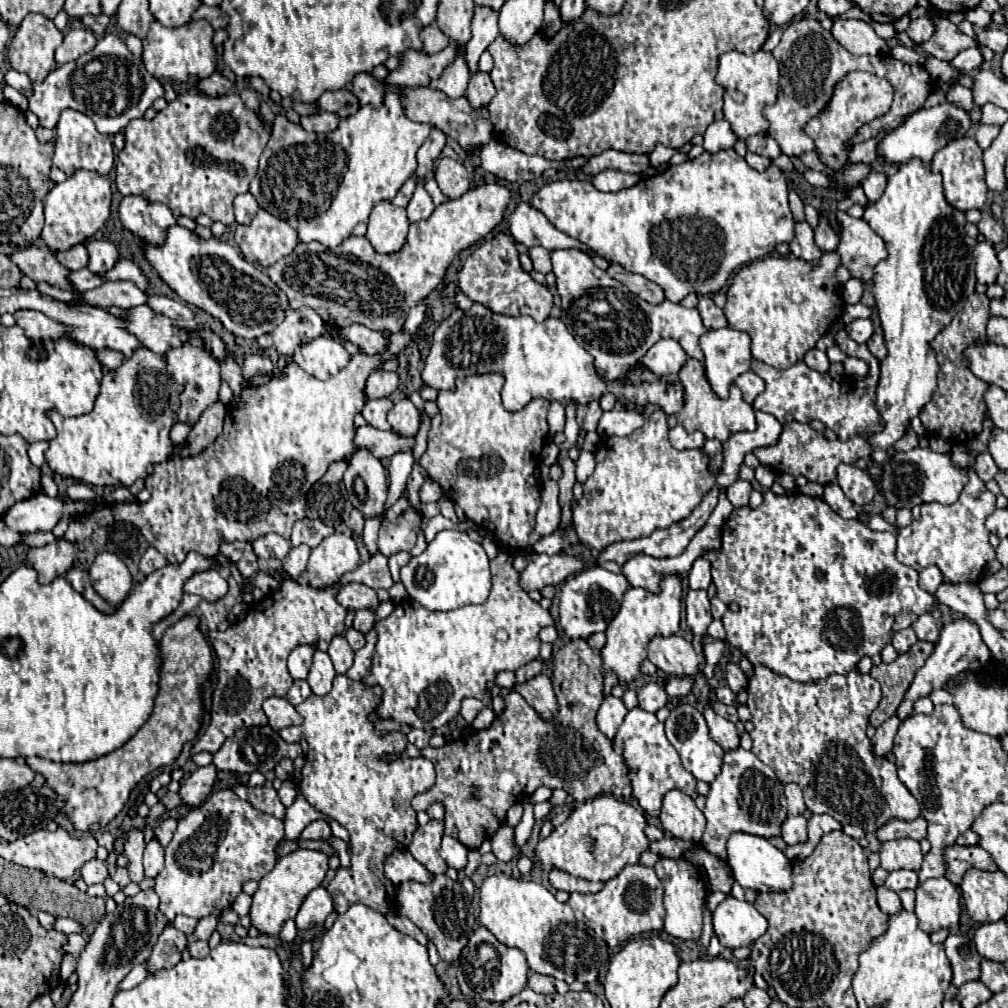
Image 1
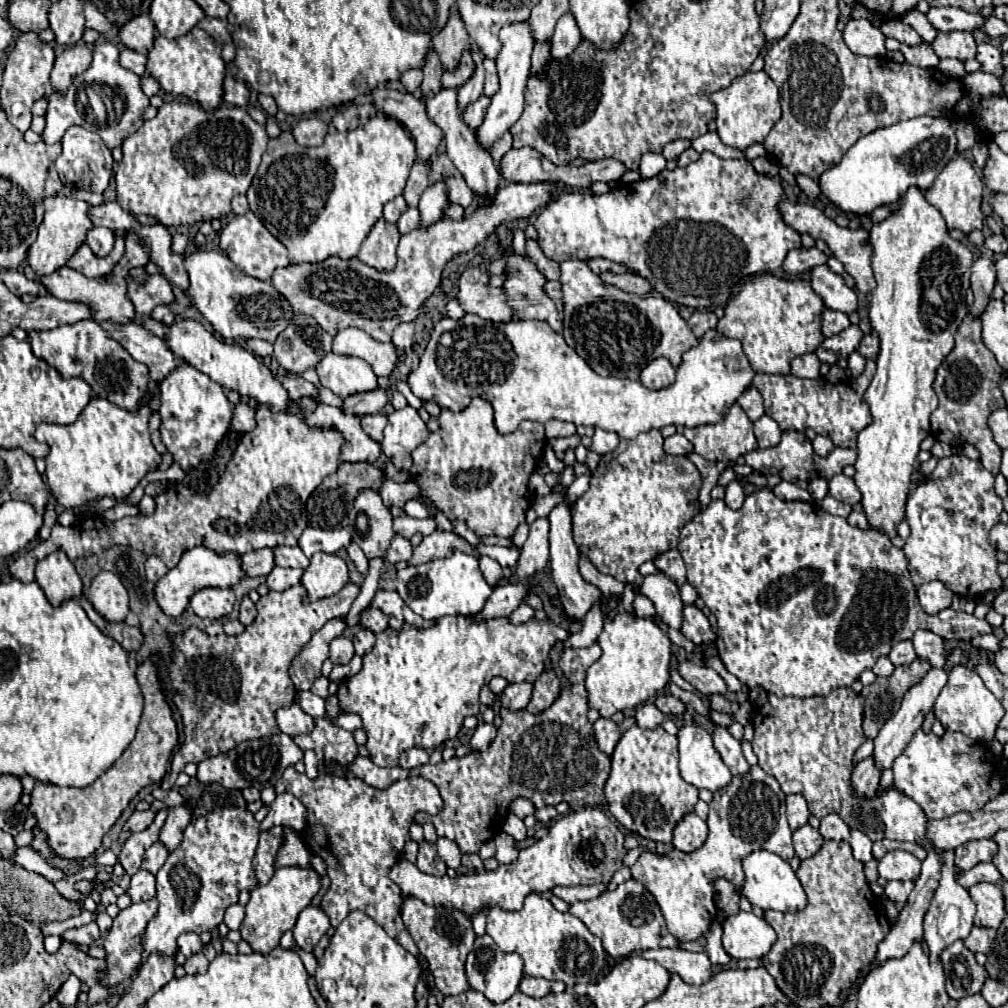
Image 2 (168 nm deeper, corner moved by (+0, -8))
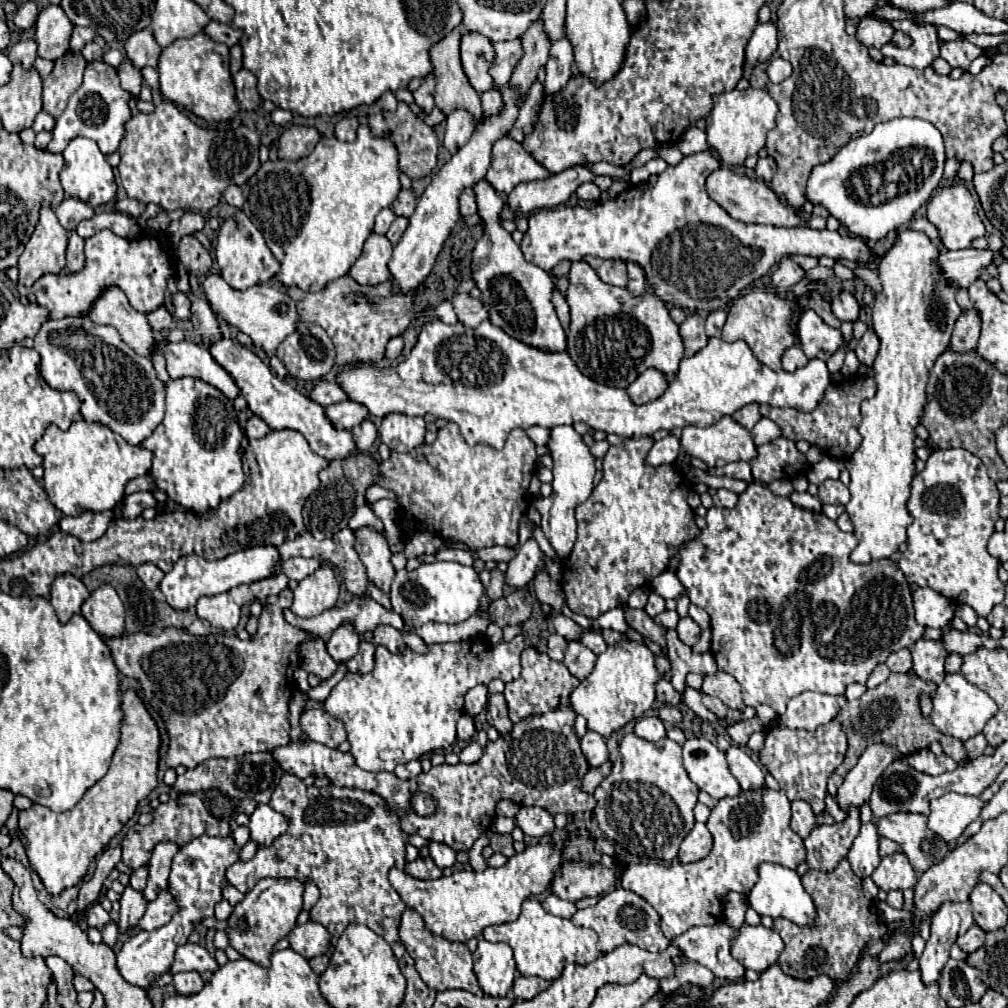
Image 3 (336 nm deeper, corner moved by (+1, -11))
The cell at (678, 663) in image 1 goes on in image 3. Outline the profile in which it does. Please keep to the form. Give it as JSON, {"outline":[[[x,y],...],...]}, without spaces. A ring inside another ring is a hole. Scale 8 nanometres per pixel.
{"outline":[[[716,672],[714,676],[706,676],[702,682],[702,692],[720,698],[728,708],[738,708],[738,710],[744,708],[740,684],[736,682],[734,676],[726,672]]]}

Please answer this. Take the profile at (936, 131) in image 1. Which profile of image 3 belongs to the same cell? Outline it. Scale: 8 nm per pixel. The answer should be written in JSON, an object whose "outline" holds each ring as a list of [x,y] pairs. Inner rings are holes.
{"outline":[[[894,118],[888,122],[876,124],[870,134],[850,140],[830,162],[816,166],[808,180],[806,198],[812,204],[822,204],[852,234],[858,234],[860,238],[866,238],[868,242],[876,242],[876,240],[884,238],[890,230],[896,230],[898,226],[908,224],[912,214],[930,200],[932,192],[938,188],[938,184],[942,180],[944,158],[946,158],[944,140],[942,140],[940,130],[934,124],[920,120],[920,118]],[[896,150],[900,150],[900,152],[896,152]],[[904,156],[906,156],[906,170],[904,170]],[[888,158],[892,162],[898,162],[900,172],[906,172],[906,180],[900,178],[900,182],[898,182],[898,186],[906,186],[904,192],[878,206],[864,204],[858,198],[850,196],[852,194],[850,178],[858,170],[886,162]]]}

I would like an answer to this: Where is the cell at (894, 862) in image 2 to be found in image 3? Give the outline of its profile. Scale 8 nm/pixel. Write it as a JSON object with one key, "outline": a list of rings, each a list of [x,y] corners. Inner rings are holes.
{"outline":[[[896,852],[882,858],[880,866],[872,872],[872,880],[882,890],[908,890],[918,882],[918,874],[914,872],[906,854]]]}

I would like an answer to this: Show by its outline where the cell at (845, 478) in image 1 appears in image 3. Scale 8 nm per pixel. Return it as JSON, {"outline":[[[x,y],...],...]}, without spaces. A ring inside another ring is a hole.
{"outline":[[[826,480],[818,486],[818,498],[822,504],[848,504],[850,490],[840,480]]]}

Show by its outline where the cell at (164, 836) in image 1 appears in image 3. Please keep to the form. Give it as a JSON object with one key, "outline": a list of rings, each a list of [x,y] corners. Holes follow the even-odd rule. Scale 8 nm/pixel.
{"outline":[[[142,866],[142,868],[138,868],[138,870],[134,870],[130,874],[130,886],[132,888],[144,890],[146,888],[146,880],[148,880],[148,866]]]}

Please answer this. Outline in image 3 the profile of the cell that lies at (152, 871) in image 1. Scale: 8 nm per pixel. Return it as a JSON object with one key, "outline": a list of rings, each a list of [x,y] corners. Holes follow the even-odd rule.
{"outline":[[[126,886],[126,890],[122,892],[120,898],[120,922],[118,922],[118,930],[126,932],[128,928],[132,928],[146,910],[146,900],[144,894],[140,890],[134,890],[132,886]]]}

